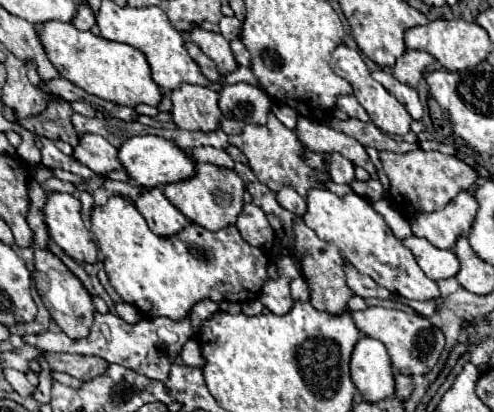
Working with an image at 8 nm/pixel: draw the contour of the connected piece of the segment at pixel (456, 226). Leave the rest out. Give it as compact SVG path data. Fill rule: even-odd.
M463 191L443 209L433 213L417 213L411 217L411 231L439 249L453 249L455 241L469 233L477 207L475 197L469 191Z

